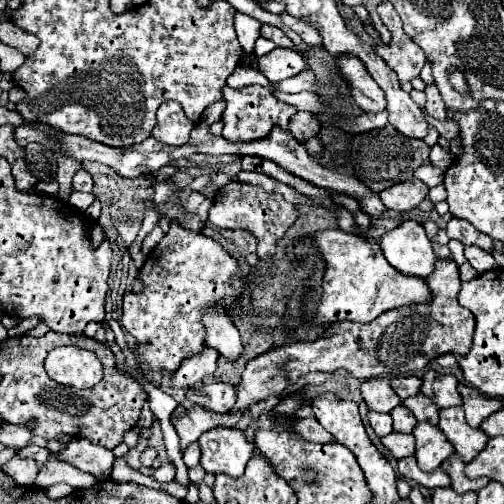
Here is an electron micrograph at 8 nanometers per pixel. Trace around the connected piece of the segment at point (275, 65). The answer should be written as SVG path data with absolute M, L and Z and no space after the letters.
M274 48L270 54L258 60L258 70L270 82L282 82L286 78L292 78L300 74L304 68L306 68L304 58L296 50L288 50L288 48Z

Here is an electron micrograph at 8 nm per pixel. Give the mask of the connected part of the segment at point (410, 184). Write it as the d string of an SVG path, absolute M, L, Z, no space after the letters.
M410 178L406 182L400 182L392 188L386 188L380 192L380 200L384 202L386 208L398 210L398 212L408 212L416 208L428 194L428 186L416 178Z

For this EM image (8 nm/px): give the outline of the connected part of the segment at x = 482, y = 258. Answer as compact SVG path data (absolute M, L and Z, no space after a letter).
M466 246L464 254L466 254L468 262L472 264L472 268L478 270L478 274L496 268L496 260L492 258L492 254L486 252L486 250L482 250L482 248L478 248L478 246Z

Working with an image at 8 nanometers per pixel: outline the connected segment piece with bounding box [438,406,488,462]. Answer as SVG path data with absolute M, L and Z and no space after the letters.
M462 406L440 410L438 426L446 434L446 438L452 442L452 446L456 448L456 454L464 462L472 462L476 454L480 454L480 450L486 448L488 436L480 428L472 428L466 424Z

